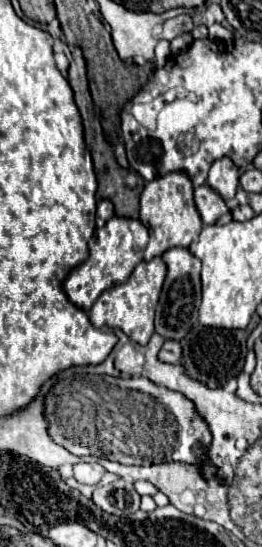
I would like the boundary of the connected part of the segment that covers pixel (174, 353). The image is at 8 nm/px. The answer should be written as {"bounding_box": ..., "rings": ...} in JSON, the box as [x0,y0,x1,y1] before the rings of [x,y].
{"bounding_box":[159,340,181,364],"rings":[[[165,340],[159,358],[169,364],[181,364],[181,344],[175,340]]]}

